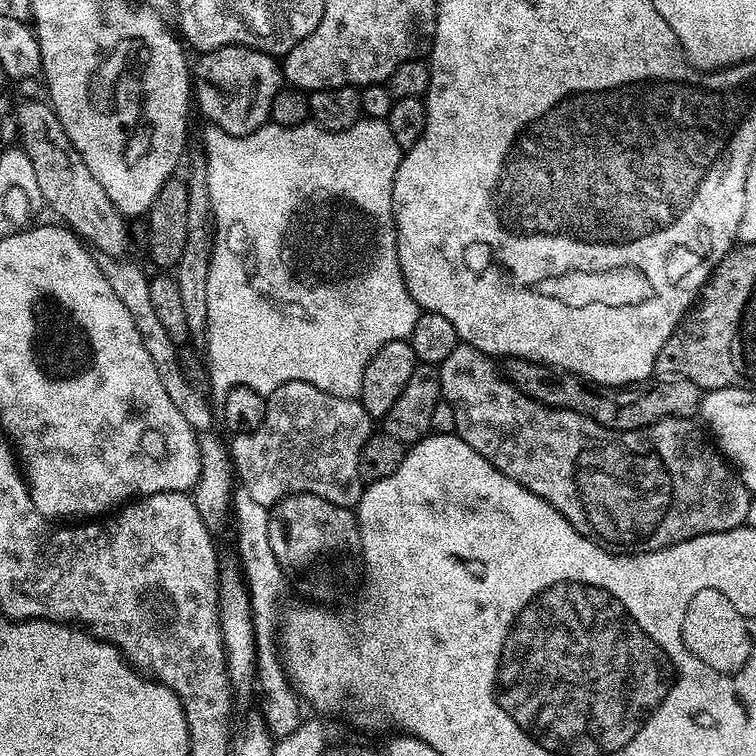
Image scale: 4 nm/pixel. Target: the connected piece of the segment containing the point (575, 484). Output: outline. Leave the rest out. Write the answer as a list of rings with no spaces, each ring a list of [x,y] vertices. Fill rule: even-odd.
[[[457,343],[456,348],[450,350],[450,355],[438,367],[440,369],[440,395],[443,400],[450,402],[450,406],[454,406],[455,435],[464,439],[466,446],[478,450],[478,454],[482,454],[482,458],[486,458],[486,462],[490,462],[498,470],[502,470],[502,474],[506,474],[506,478],[514,478],[514,482],[526,486],[526,490],[530,490],[534,494],[538,494],[538,498],[550,502],[550,506],[554,506],[554,510],[558,510],[558,514],[562,514],[562,518],[566,518],[566,522],[570,522],[570,526],[574,526],[574,530],[578,530],[583,536],[596,541],[597,544],[620,554],[657,552],[663,548],[674,546],[678,542],[698,538],[702,534],[718,534],[748,524],[748,511],[753,499],[748,487],[741,482],[739,475],[730,467],[729,461],[714,447],[713,441],[706,435],[705,429],[699,423],[695,424],[697,422],[695,419],[671,416],[669,420],[659,420],[645,428],[619,432],[617,428],[607,428],[582,414],[574,414],[574,410],[551,408],[526,394],[522,394],[509,382],[493,357],[479,352],[477,348],[469,344]]]

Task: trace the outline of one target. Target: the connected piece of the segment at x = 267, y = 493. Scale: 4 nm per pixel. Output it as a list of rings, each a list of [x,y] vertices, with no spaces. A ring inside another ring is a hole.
[[[286,382],[282,386],[278,386],[278,390],[271,392],[266,399],[268,409],[266,410],[266,418],[262,418],[262,426],[258,426],[258,430],[253,432],[235,434],[231,437],[232,442],[230,440],[231,462],[239,487],[244,488],[246,494],[250,494],[250,498],[255,498],[257,502],[262,502],[262,506],[266,506],[269,509],[282,498],[293,496],[299,492],[318,494],[322,498],[326,498],[326,502],[334,502],[343,508],[355,509],[356,505],[360,503],[360,495],[365,489],[365,485],[360,478],[360,471],[358,470],[358,458],[362,454],[362,446],[366,446],[369,436],[374,431],[374,425],[372,425],[374,424],[374,418],[363,408],[359,399],[347,400],[346,398],[338,398],[326,390],[318,390],[318,386],[310,386],[310,382]]]

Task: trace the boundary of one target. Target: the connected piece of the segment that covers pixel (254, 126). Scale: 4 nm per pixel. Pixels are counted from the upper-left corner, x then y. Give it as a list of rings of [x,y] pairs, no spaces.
[[[232,44],[229,48],[215,48],[213,52],[203,53],[199,59],[200,61],[198,61],[197,64],[195,61],[194,71],[190,76],[190,88],[194,93],[195,107],[196,104],[200,107],[200,112],[209,120],[207,122],[209,125],[218,127],[231,136],[248,136],[250,133],[258,131],[259,128],[262,128],[265,124],[269,123],[268,111],[274,102],[274,94],[278,94],[278,90],[282,86],[282,68],[273,57],[269,56],[266,52],[260,52],[257,48],[244,48],[240,44]]]

